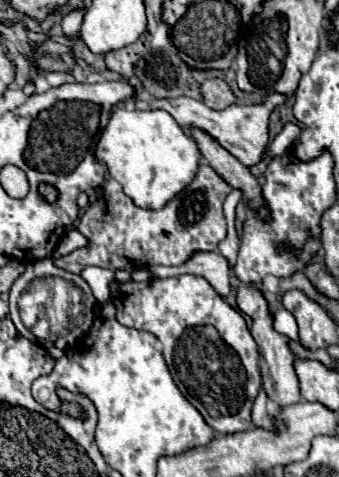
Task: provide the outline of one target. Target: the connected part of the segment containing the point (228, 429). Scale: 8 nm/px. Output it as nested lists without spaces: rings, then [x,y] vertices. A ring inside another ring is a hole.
[[[178,275],[168,279],[152,277],[150,281],[144,283],[130,281],[124,285],[114,281],[112,301],[118,309],[118,321],[122,325],[150,331],[160,339],[160,343],[164,345],[164,359],[174,377],[174,383],[178,385],[182,395],[200,411],[204,421],[214,431],[222,435],[230,435],[238,431],[248,431],[252,427],[250,421],[252,401],[256,399],[262,387],[262,377],[258,371],[260,353],[242,313],[234,309],[230,303],[226,303],[204,277],[196,277],[196,275]]]

